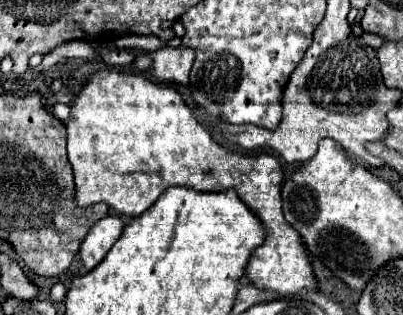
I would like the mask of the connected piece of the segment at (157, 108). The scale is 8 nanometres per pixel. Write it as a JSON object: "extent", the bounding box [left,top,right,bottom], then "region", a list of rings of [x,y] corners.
{"extent":[65,69,317,295],"region":[[[111,69],[97,71],[89,75],[85,87],[71,103],[71,115],[65,127],[67,155],[75,175],[75,203],[79,207],[89,207],[103,201],[123,215],[139,217],[171,185],[183,185],[197,191],[223,191],[233,187],[241,201],[257,213],[257,217],[267,229],[265,243],[257,247],[249,259],[249,267],[245,273],[247,279],[259,289],[277,291],[281,295],[299,295],[303,289],[317,289],[317,281],[313,277],[311,263],[305,255],[303,241],[299,233],[285,221],[281,211],[283,169],[279,165],[279,159],[269,153],[239,153],[231,147],[223,147],[213,141],[209,131],[193,117],[191,109],[185,105],[185,101],[173,87],[159,87],[143,75],[119,73]]]}

